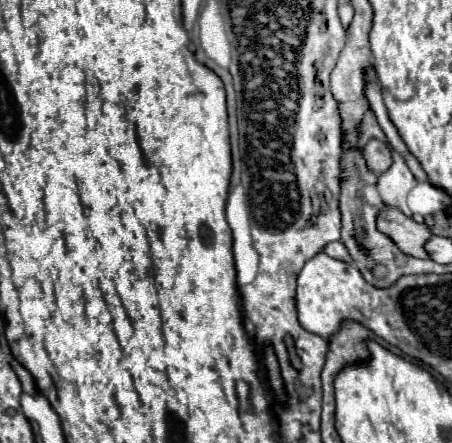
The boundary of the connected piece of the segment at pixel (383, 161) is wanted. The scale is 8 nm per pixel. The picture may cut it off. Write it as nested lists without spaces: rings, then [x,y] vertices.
[[[372,139],[372,141],[368,141],[368,143],[364,145],[362,157],[364,157],[364,161],[366,161],[366,167],[368,167],[372,173],[376,173],[376,175],[384,173],[384,171],[390,167],[390,163],[392,163],[392,157],[390,157],[388,147],[386,147],[384,143],[376,141],[376,139]]]

